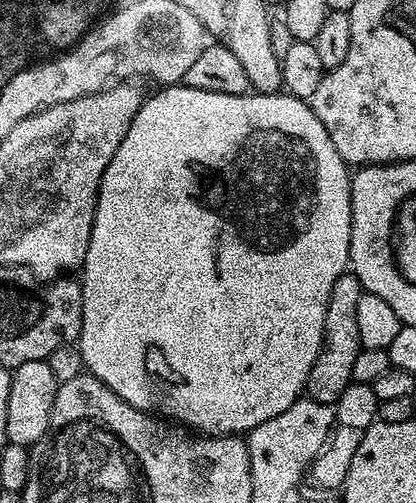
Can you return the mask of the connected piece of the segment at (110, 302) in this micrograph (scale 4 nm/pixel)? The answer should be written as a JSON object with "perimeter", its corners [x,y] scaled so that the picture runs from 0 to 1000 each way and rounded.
{"perimeter":[[[406,167],[380,187],[346,197],[325,231],[315,239],[315,254],[305,254],[305,270],[296,270],[296,286],[267,314],[267,326],[248,342],[248,358],[233,384],[228,437],[219,453],[219,485],[209,485],[209,509],[190,537],[195,563],[195,594],[200,596],[200,636],[195,638],[195,668],[190,694],[204,718],[204,736],[228,746],[243,761],[276,787],[286,787],[305,803],[346,815],[349,821],[385,827],[418,843],[433,843],[486,867],[589,867],[599,857],[623,851],[632,835],[651,835],[651,827],[671,827],[671,819],[690,819],[700,803],[733,783],[738,748],[748,740],[748,724],[757,724],[757,708],[767,704],[772,670],[781,658],[786,636],[786,596],[796,588],[796,573],[805,573],[805,557],[825,549],[839,535],[839,495],[844,493],[844,338],[827,318],[805,302],[805,286],[796,286],[796,270],[786,270],[786,254],[767,247],[767,231],[757,231],[750,209],[731,195],[714,195],[692,183],[630,187],[601,183],[594,187],[538,187],[536,183],[488,183],[478,175],[459,175],[442,167]]]}

